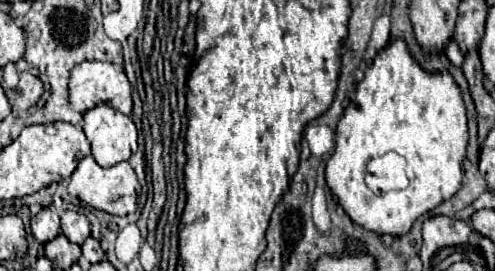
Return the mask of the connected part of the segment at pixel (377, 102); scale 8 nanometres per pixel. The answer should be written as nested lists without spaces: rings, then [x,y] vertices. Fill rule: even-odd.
[[[390,39],[390,41],[374,55],[372,63],[366,67],[364,79],[356,83],[354,97],[352,97],[350,105],[344,109],[344,113],[342,113],[338,125],[336,125],[336,147],[334,147],[334,153],[330,155],[330,159],[328,159],[328,163],[326,163],[326,181],[328,181],[330,191],[338,197],[338,203],[344,207],[344,211],[352,217],[354,223],[358,223],[358,225],[362,225],[362,227],[366,227],[366,229],[370,229],[370,231],[376,231],[376,233],[380,233],[380,235],[396,235],[396,237],[400,237],[400,235],[404,235],[406,231],[410,231],[410,227],[412,227],[412,223],[416,221],[416,217],[420,217],[422,213],[432,211],[436,205],[440,205],[444,199],[450,199],[450,197],[460,189],[460,181],[462,181],[462,161],[464,161],[464,157],[466,157],[466,145],[468,145],[466,105],[464,105],[464,99],[462,99],[462,91],[460,91],[460,87],[454,83],[452,75],[450,75],[446,69],[436,71],[436,73],[430,73],[430,71],[422,69],[422,67],[416,63],[416,59],[412,57],[412,53],[410,53],[410,49],[408,49],[408,45],[406,45],[404,39]],[[388,151],[394,151],[394,153],[398,153],[398,155],[404,157],[406,160],[406,175],[408,175],[408,181],[410,181],[410,183],[408,183],[408,187],[402,189],[402,191],[388,191],[388,193],[384,193],[384,195],[378,195],[378,193],[374,193],[374,191],[368,187],[368,183],[366,183],[366,179],[364,179],[364,177],[366,177],[364,165],[368,165],[374,157],[380,157],[380,155],[384,155],[384,153],[388,153]]]

